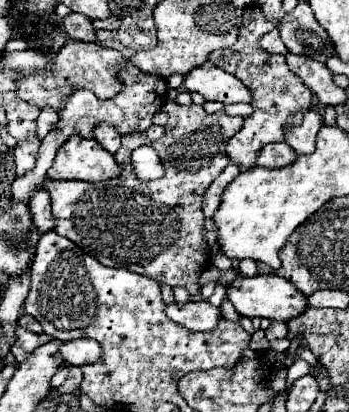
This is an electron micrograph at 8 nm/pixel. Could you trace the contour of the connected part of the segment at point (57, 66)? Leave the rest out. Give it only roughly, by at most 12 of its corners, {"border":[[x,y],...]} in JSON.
{"border":[[67,40],[51,70],[21,74],[17,96],[53,106],[77,88],[121,90],[117,50]]}

